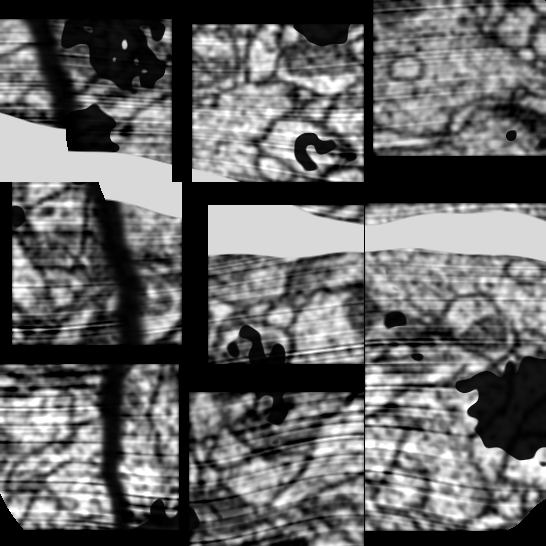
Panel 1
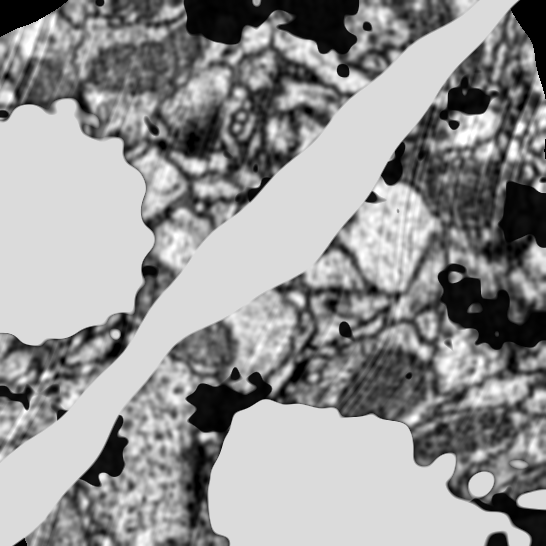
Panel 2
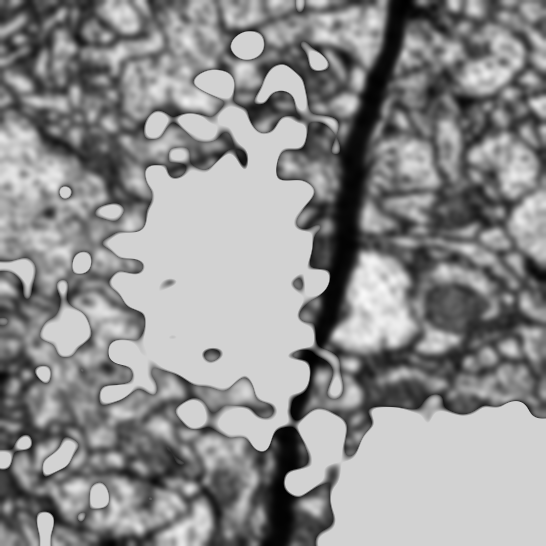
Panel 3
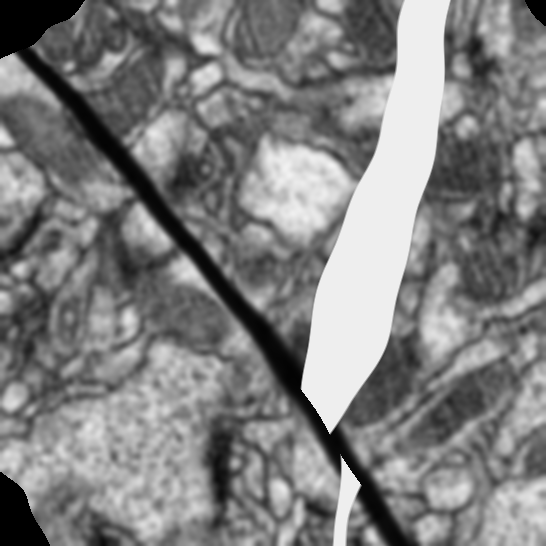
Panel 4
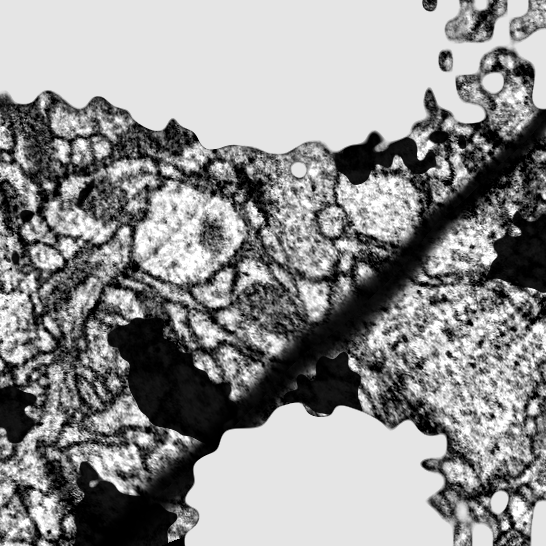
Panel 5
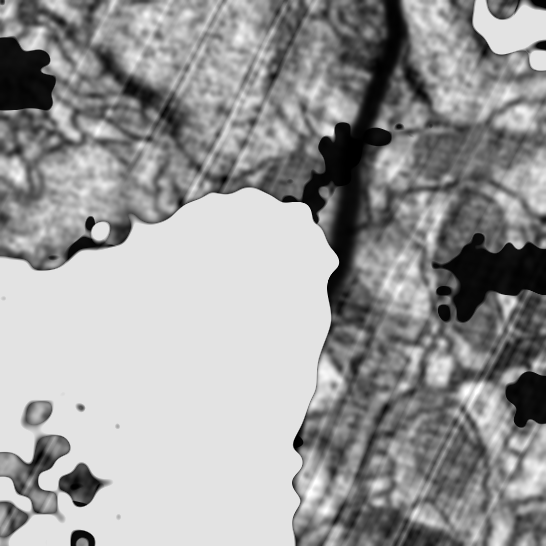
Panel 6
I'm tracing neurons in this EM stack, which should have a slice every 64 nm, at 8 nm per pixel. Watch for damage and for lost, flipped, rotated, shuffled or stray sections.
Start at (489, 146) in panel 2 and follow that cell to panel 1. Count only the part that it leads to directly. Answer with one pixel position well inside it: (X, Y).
(84, 409)

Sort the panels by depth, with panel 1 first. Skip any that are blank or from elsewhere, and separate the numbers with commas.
1, 3, 5, 6, 4, 2

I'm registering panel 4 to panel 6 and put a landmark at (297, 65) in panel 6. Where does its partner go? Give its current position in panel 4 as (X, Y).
(81, 372)

